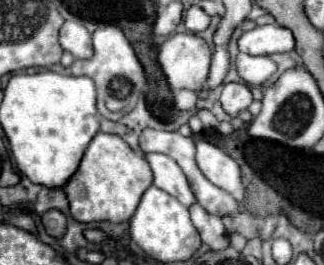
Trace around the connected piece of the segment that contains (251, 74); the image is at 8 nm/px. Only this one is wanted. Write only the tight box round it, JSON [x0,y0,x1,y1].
[233,53,277,87]

